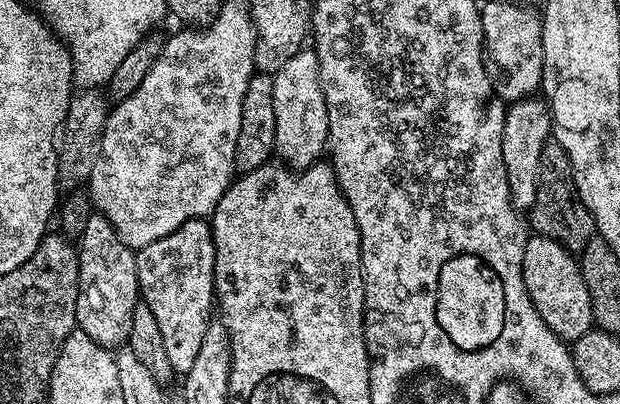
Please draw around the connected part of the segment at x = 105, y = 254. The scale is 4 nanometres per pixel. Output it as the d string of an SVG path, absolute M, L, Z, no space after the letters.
M92 214L84 232L77 238L77 251L79 289L75 323L79 330L89 334L93 342L99 343L105 349L114 349L126 341L130 334L133 310L141 302L135 252L125 246L125 242L121 242L109 218L98 214Z

